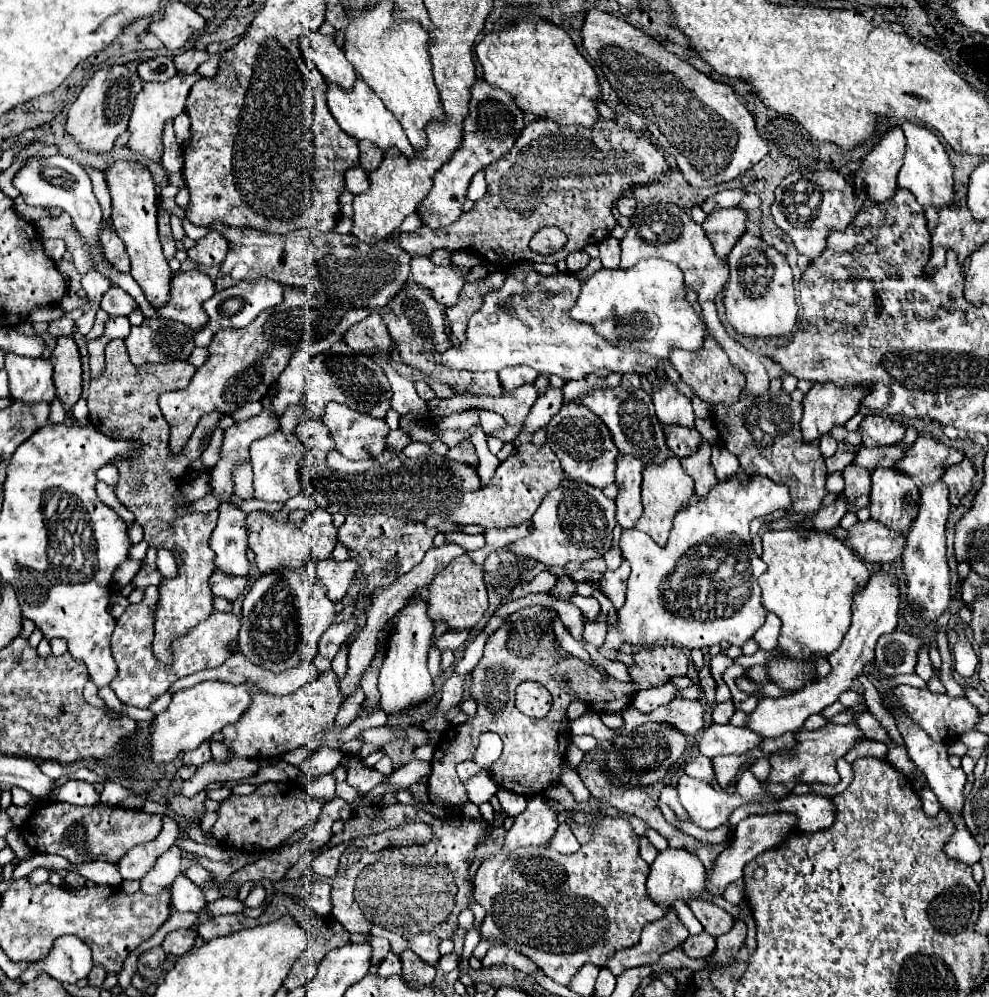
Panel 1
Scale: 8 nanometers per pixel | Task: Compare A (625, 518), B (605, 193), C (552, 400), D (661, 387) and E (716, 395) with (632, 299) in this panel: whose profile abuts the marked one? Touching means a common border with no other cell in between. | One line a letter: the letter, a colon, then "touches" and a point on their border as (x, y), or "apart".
A: apart
B: apart
C: apart
D: apart
E: touches (689, 350)

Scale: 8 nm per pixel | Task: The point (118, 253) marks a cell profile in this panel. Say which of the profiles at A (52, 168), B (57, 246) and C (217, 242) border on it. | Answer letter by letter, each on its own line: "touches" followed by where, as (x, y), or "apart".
A: touches (99, 235)
B: apart
C: apart

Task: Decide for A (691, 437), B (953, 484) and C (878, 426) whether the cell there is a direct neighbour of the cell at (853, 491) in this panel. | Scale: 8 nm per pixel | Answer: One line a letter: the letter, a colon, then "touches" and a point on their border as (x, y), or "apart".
A: apart
B: apart
C: apart

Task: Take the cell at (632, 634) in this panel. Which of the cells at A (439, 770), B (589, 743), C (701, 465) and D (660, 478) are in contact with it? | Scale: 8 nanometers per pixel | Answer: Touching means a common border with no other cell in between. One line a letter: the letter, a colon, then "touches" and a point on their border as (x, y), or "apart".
A: touches (662, 644)
B: apart
C: touches (707, 494)
D: touches (670, 529)

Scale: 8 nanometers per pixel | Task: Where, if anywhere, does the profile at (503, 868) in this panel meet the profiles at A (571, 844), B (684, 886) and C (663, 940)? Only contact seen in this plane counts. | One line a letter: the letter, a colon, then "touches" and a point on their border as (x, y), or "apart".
A: touches (561, 852)
B: touches (648, 895)
C: touches (639, 938)

